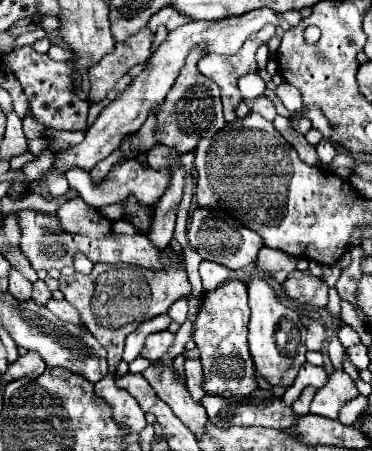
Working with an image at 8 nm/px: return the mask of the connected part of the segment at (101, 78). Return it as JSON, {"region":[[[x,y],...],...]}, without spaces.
{"region":[[[143,27],[135,35],[131,35],[125,43],[117,43],[115,51],[109,53],[107,57],[103,57],[103,61],[99,61],[89,71],[91,103],[105,99],[105,95],[113,89],[113,85],[125,75],[125,71],[129,67],[145,63],[151,57],[153,39],[155,39],[155,33],[149,27]]]}

